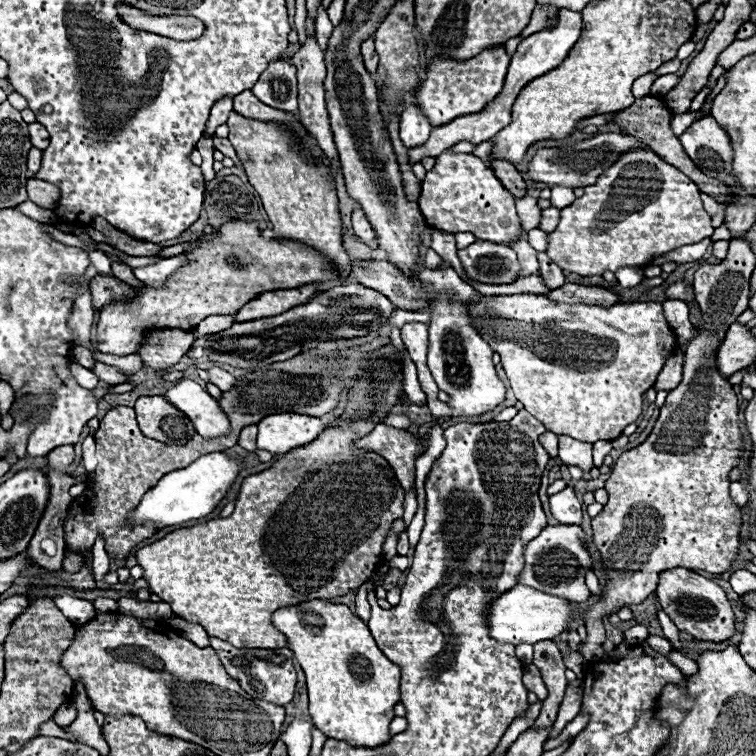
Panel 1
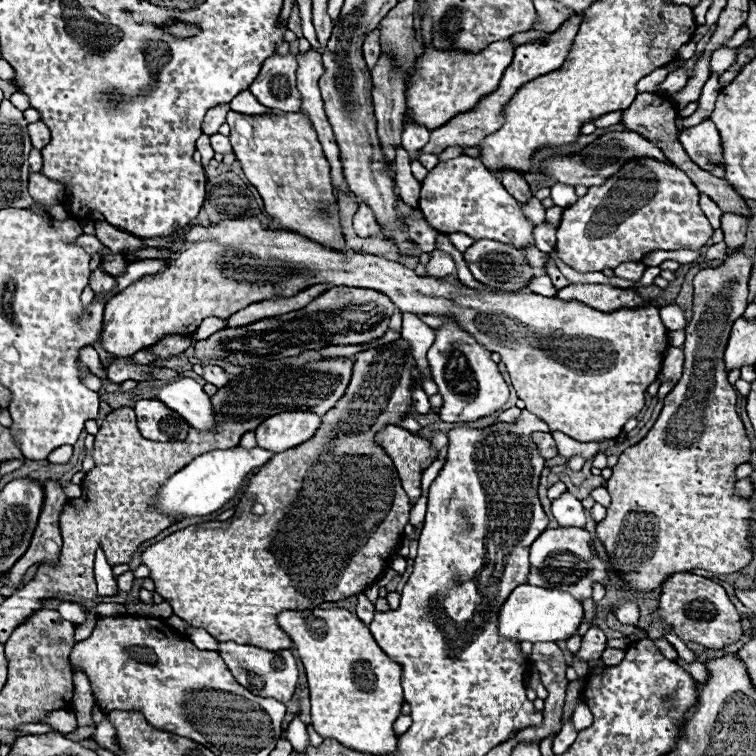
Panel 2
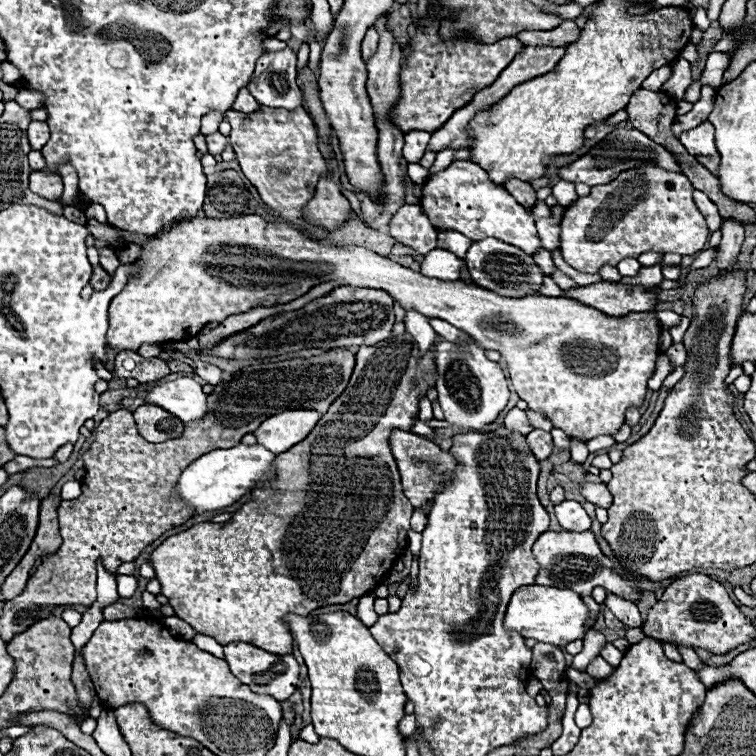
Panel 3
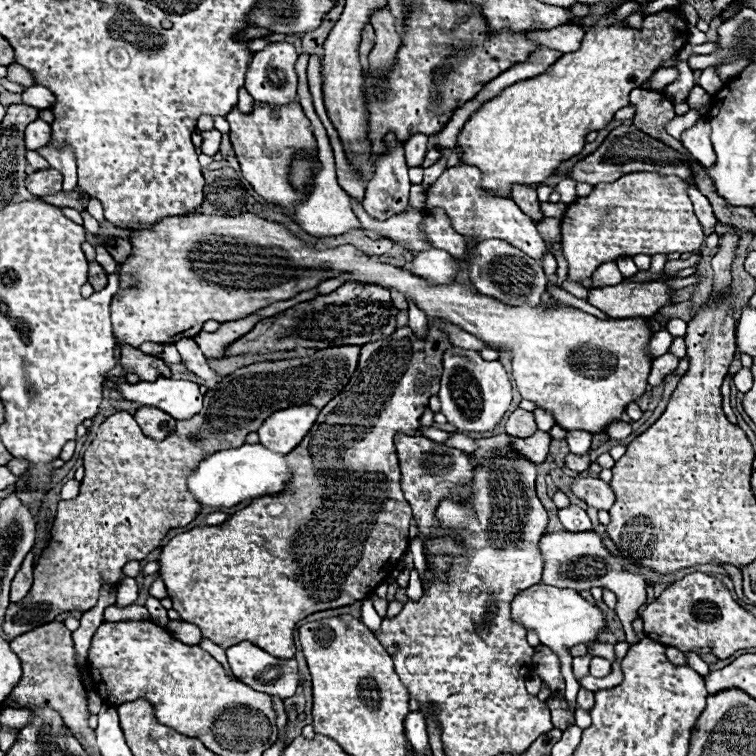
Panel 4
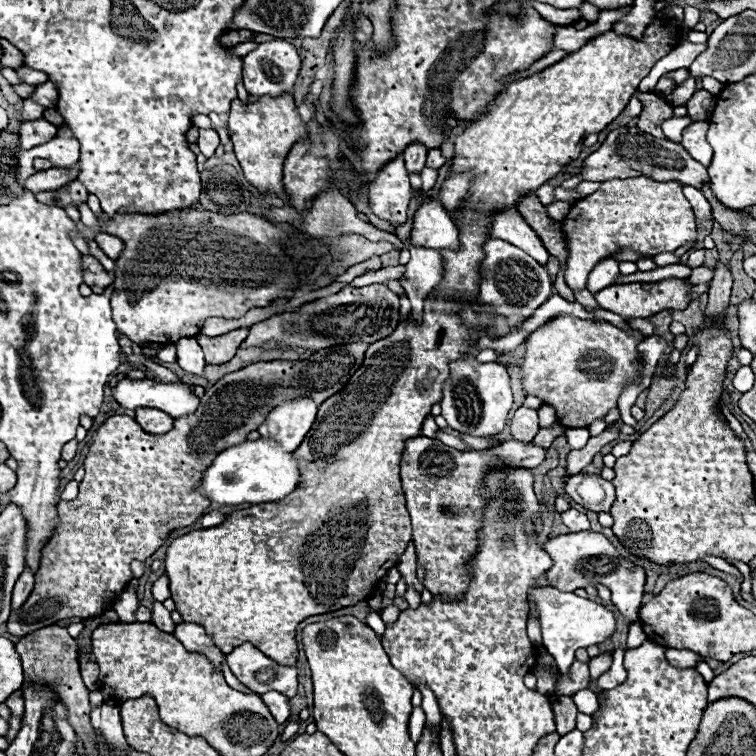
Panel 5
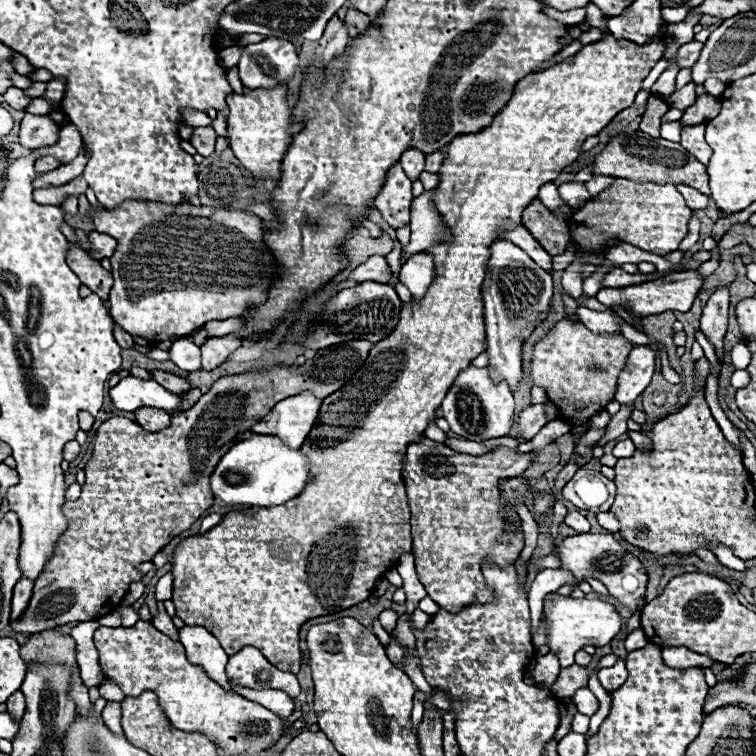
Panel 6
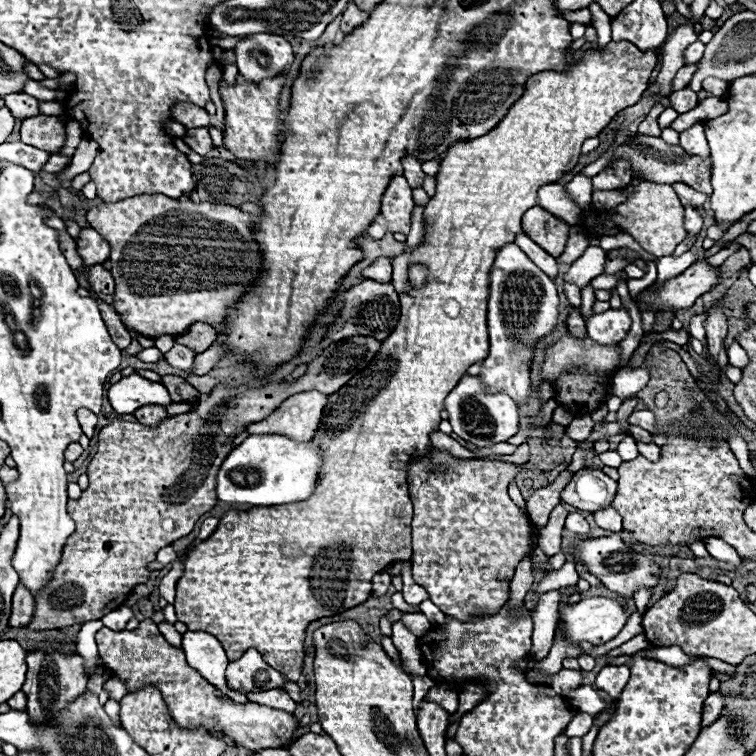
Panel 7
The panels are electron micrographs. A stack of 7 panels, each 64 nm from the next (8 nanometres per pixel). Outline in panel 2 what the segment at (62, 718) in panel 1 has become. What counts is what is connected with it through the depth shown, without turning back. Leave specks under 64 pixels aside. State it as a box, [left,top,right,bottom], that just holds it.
[42,708,76,734]

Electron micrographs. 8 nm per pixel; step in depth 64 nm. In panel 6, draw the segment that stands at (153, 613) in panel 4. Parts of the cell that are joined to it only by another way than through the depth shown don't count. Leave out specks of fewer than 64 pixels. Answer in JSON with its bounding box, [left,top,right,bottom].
[152,601,178,640]

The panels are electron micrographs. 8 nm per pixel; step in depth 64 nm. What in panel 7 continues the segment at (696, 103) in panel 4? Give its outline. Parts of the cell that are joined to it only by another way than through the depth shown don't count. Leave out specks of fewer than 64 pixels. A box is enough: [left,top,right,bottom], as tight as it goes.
[672,96,726,132]

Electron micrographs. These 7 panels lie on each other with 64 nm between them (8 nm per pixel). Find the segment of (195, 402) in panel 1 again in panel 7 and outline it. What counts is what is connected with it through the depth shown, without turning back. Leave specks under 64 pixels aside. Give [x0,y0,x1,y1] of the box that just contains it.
[108,374,172,414]

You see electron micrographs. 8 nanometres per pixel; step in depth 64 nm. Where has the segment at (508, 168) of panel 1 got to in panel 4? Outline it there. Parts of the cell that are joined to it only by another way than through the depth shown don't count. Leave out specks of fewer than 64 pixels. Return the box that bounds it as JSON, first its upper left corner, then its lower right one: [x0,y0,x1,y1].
[512,184,544,222]

